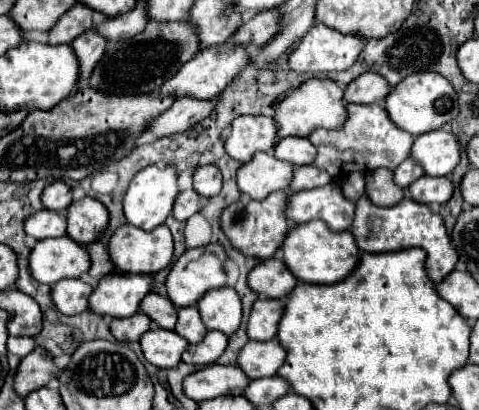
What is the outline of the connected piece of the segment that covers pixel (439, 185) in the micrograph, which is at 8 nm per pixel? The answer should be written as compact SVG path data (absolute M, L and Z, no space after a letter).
M420 177L408 187L414 201L420 203L446 203L454 193L454 183L448 177Z

